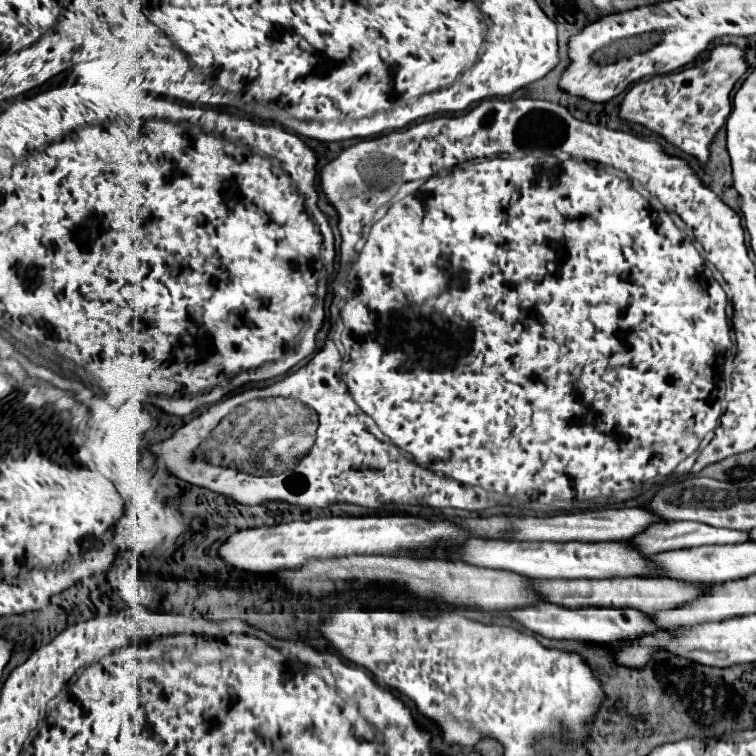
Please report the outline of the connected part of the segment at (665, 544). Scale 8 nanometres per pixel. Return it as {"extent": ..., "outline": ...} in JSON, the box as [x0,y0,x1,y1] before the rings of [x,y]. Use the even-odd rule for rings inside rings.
{"extent":[631,522,749,554],"outline":[[[667,522],[651,526],[641,536],[635,536],[631,544],[643,548],[645,554],[655,554],[703,544],[743,544],[747,540],[749,532],[743,530],[715,528],[699,522]]]}

